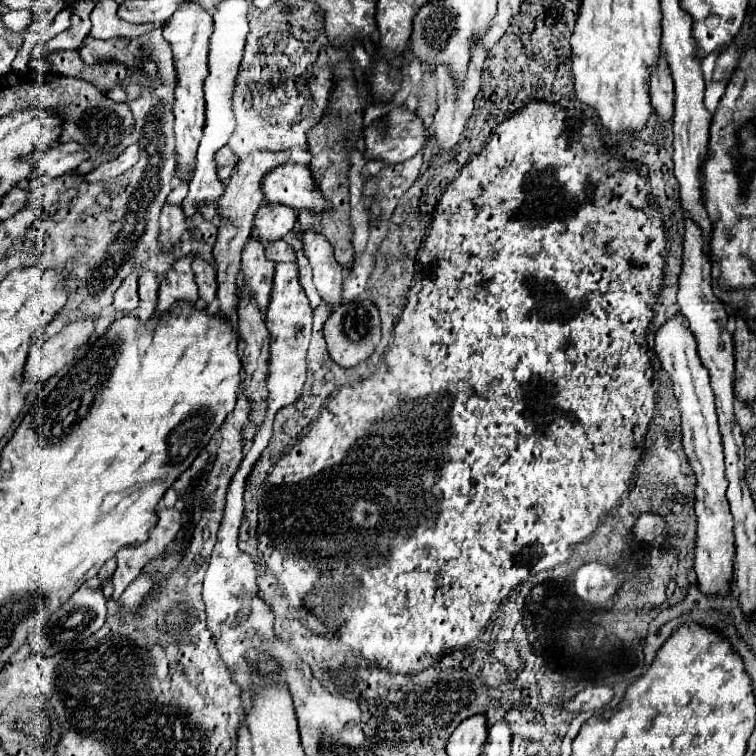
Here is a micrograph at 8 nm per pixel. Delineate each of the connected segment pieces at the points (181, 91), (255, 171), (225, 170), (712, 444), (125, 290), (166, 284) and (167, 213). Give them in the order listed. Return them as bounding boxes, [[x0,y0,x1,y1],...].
[[164,3,214,175],[212,151,290,323],[214,147,236,181],[654,313,734,593],[114,273,138,313],[156,255,198,317],[158,205,184,251]]

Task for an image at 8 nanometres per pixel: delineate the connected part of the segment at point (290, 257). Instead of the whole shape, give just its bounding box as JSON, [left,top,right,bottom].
[266,239,296,263]

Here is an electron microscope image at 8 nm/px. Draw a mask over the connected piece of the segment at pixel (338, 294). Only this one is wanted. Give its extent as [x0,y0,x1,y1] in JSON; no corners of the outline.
[302,235,342,309]

